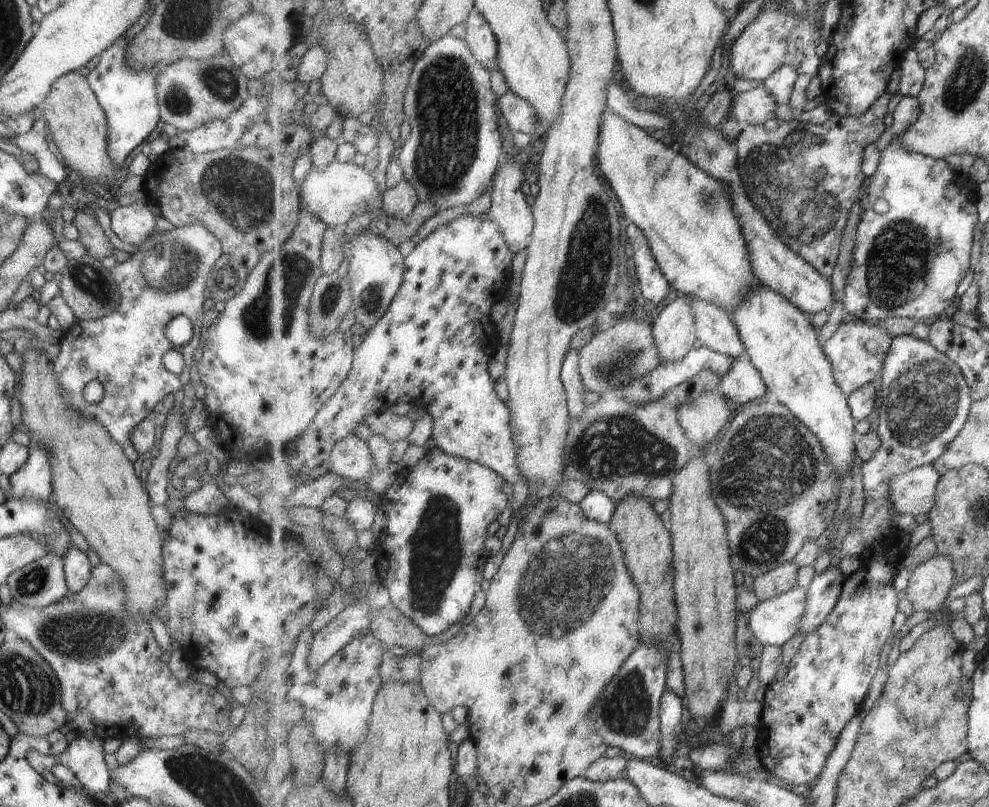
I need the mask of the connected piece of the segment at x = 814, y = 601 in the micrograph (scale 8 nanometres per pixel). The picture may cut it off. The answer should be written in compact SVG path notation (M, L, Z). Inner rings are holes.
M829 566L816 574L808 588L807 610L799 633L815 632L833 612L845 584L846 576L839 567Z

